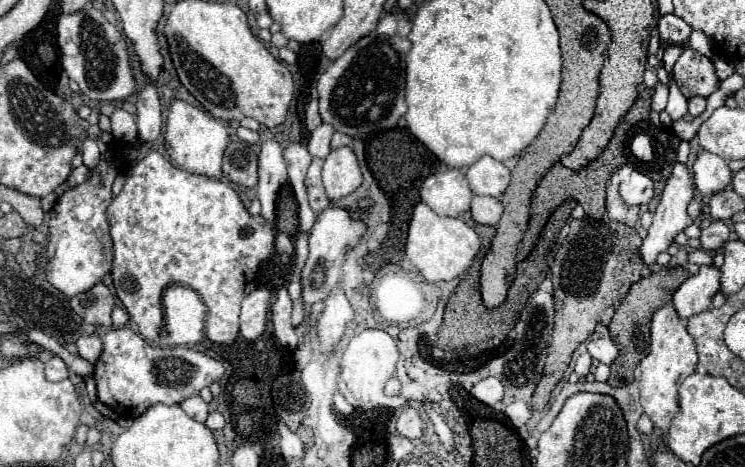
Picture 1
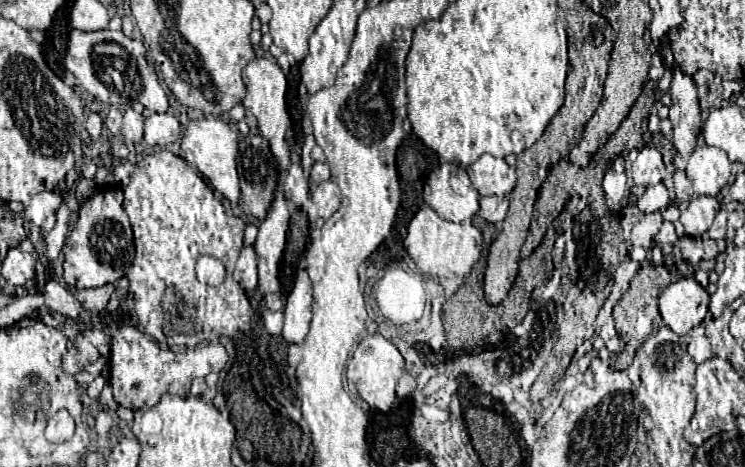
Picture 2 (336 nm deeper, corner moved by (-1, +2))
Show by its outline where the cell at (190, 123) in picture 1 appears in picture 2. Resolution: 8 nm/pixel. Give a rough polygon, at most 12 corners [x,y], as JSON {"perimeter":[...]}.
{"perimeter":[[188,122],[182,156],[236,207],[238,132]]}

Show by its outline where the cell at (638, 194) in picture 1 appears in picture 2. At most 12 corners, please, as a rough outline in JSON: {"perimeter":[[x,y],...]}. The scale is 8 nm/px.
{"perimeter":[[642,148],[632,164],[636,186],[662,182],[664,162],[656,148]]}

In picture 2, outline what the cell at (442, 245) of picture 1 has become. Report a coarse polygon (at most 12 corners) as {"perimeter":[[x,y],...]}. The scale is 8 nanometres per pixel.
{"perimeter":[[422,206],[404,248],[434,278],[466,278],[480,258],[472,222]]}

